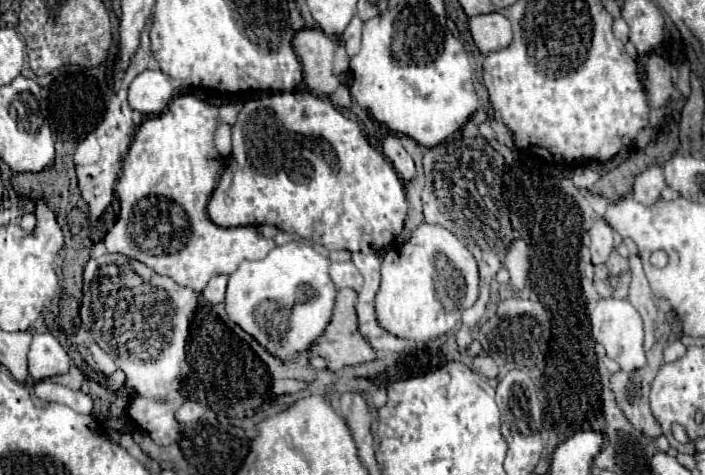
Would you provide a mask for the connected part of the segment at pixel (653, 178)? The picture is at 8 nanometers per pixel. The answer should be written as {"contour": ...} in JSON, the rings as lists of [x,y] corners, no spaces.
{"contour":[[[648,165],[642,173],[636,175],[632,197],[644,205],[652,205],[656,199],[660,199],[660,191],[664,189],[666,181],[662,175],[660,165]]]}

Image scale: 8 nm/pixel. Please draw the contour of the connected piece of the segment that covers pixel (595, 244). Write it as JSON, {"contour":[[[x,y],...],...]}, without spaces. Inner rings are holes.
{"contour":[[[600,217],[598,221],[592,223],[590,227],[590,253],[592,253],[592,263],[598,265],[598,263],[604,263],[610,255],[612,250],[612,235],[614,235],[614,229],[608,225],[608,221],[604,217]]]}

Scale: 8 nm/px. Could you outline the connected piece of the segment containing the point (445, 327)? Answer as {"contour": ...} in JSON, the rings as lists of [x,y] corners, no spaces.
{"contour":[[[420,223],[412,237],[382,257],[382,283],[376,293],[378,323],[396,337],[430,341],[452,331],[462,311],[478,299],[478,265],[472,253],[444,227]]]}

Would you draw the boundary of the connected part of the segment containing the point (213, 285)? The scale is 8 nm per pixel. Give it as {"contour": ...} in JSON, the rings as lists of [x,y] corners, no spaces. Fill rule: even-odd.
{"contour":[[[216,275],[210,279],[210,283],[206,285],[206,289],[202,291],[204,299],[212,305],[222,303],[224,301],[224,293],[226,293],[226,283],[228,283],[228,275]]]}

